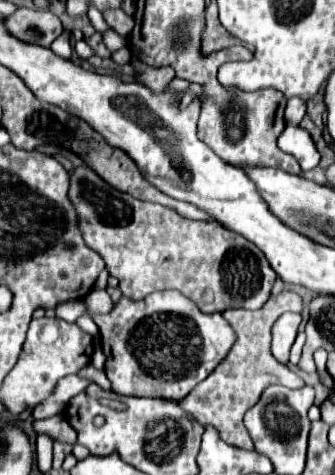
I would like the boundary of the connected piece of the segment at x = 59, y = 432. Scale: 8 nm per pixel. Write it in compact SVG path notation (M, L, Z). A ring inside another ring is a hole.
M55 415L55 417L45 419L45 421L35 421L35 431L47 433L57 441L65 441L65 443L71 443L71 445L77 443L77 433L73 431L73 427L61 415Z

